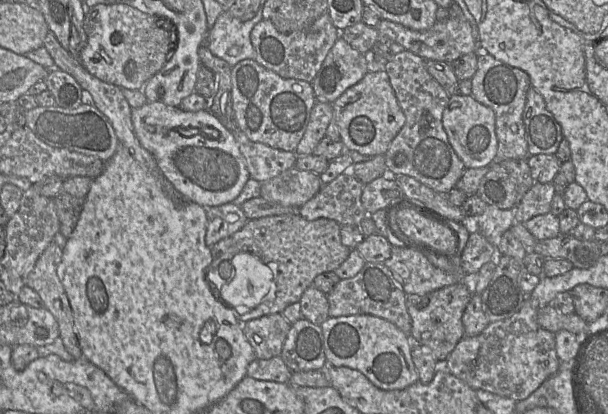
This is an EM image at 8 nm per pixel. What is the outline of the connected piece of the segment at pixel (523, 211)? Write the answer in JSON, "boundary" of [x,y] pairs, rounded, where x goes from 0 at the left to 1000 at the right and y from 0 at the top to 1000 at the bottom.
{"boundary":[[[880,440],[845,502],[847,539],[862,539],[880,522],[903,514],[911,471],[910,442]]]}

